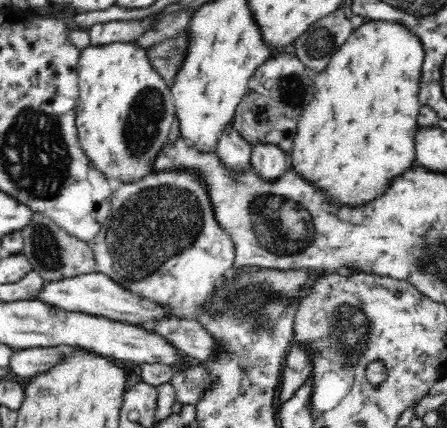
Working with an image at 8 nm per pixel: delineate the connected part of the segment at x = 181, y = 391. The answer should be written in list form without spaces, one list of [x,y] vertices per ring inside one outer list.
[[[201,365],[177,371],[171,379],[177,402],[194,405],[206,385],[206,370]]]

